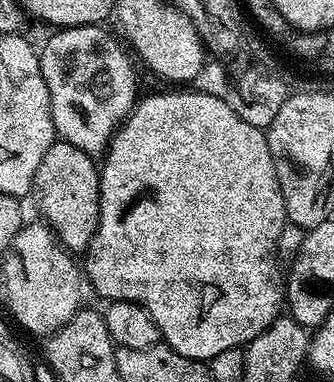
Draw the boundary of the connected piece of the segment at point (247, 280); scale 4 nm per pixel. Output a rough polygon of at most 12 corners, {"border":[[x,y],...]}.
{"border":[[156,91],[82,271],[207,361],[286,307],[267,134]]}

